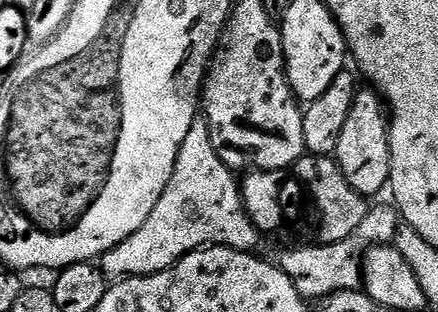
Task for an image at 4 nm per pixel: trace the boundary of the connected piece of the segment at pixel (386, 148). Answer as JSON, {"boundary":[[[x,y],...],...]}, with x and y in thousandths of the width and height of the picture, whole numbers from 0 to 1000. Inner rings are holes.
{"boundary":[[[813,288],[806,349],[797,349],[797,378],[779,410],[779,439],[769,439],[769,478],[760,506],[788,580],[797,580],[797,593],[806,593],[820,625],[849,631],[893,583],[893,468],[886,385],[877,359],[874,369],[865,359],[868,321],[854,288],[836,288]]]}

